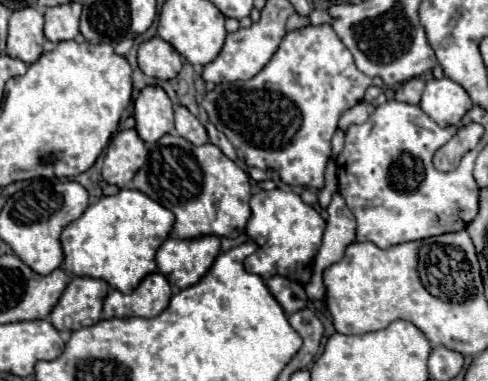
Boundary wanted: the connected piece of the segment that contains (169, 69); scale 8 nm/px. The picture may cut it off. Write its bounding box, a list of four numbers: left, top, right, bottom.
[137,36,183,80]

